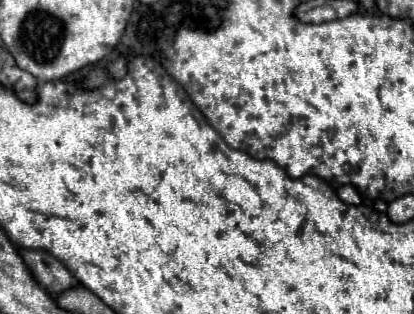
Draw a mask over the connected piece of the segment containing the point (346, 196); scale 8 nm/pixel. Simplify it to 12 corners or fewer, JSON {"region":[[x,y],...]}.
{"region":[[338,188],[336,194],[346,204],[362,204],[356,188]]}

